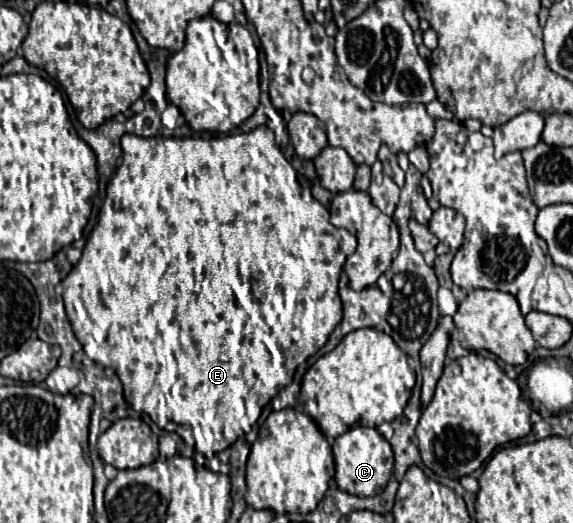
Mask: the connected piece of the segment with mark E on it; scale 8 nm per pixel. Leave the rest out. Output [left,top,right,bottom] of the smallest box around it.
[62,126,356,459]

